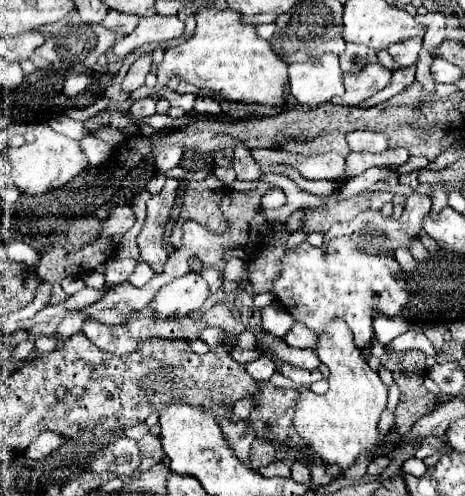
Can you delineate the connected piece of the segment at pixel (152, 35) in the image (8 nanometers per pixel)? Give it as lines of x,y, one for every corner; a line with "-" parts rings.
147,16
139,20
139,26
131,34
115,42
113,52
123,58
143,44
179,38
183,32
185,32
185,24
179,16

